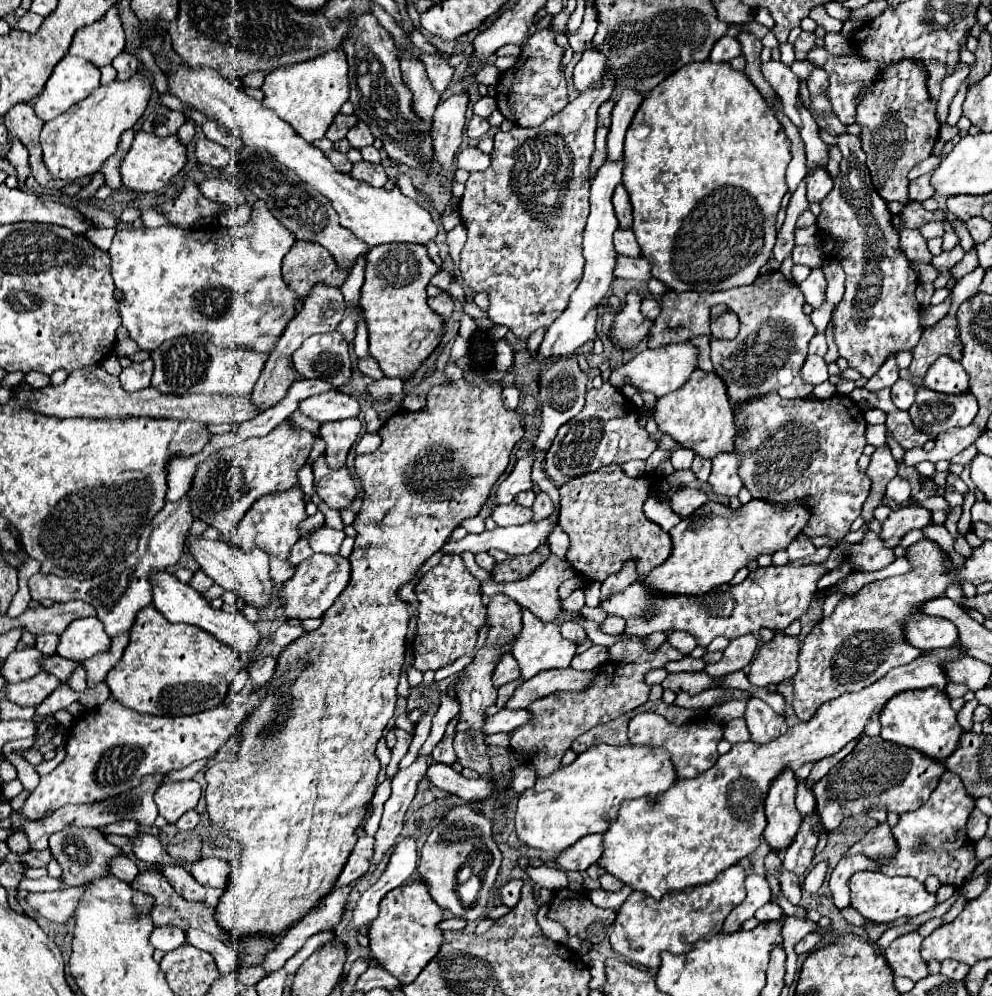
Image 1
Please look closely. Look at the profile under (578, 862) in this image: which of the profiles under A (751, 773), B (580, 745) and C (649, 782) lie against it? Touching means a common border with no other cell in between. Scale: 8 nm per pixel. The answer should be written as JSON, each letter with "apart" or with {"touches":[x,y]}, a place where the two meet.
{"A":{"touches":[602,847]},"B":"apart","C":{"touches":[578,840]}}

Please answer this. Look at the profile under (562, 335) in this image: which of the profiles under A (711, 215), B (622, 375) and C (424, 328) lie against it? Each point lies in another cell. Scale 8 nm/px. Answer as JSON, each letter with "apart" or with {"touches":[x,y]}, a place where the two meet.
{"A":{"touches":[622,171]},"B":"apart","C":"apart"}

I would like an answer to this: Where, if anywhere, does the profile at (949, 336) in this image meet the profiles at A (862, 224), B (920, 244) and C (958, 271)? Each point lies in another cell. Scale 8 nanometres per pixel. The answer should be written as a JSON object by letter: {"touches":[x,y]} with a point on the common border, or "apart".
{"A":{"touches":[918,340]},"B":"apart","C":"apart"}

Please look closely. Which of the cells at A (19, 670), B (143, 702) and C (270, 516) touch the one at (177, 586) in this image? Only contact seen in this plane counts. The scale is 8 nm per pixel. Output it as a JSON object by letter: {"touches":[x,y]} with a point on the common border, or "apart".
{"A":"apart","B":{"touches":[199,628]},"C":"apart"}

